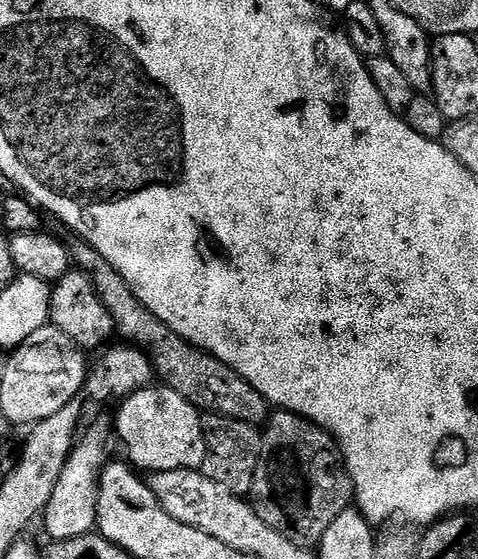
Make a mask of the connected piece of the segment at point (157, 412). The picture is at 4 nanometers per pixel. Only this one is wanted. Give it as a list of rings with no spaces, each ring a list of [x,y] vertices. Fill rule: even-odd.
[[[149,385],[119,404],[114,431],[124,442],[127,462],[141,472],[199,471],[206,457],[204,419],[182,393],[163,385]]]

